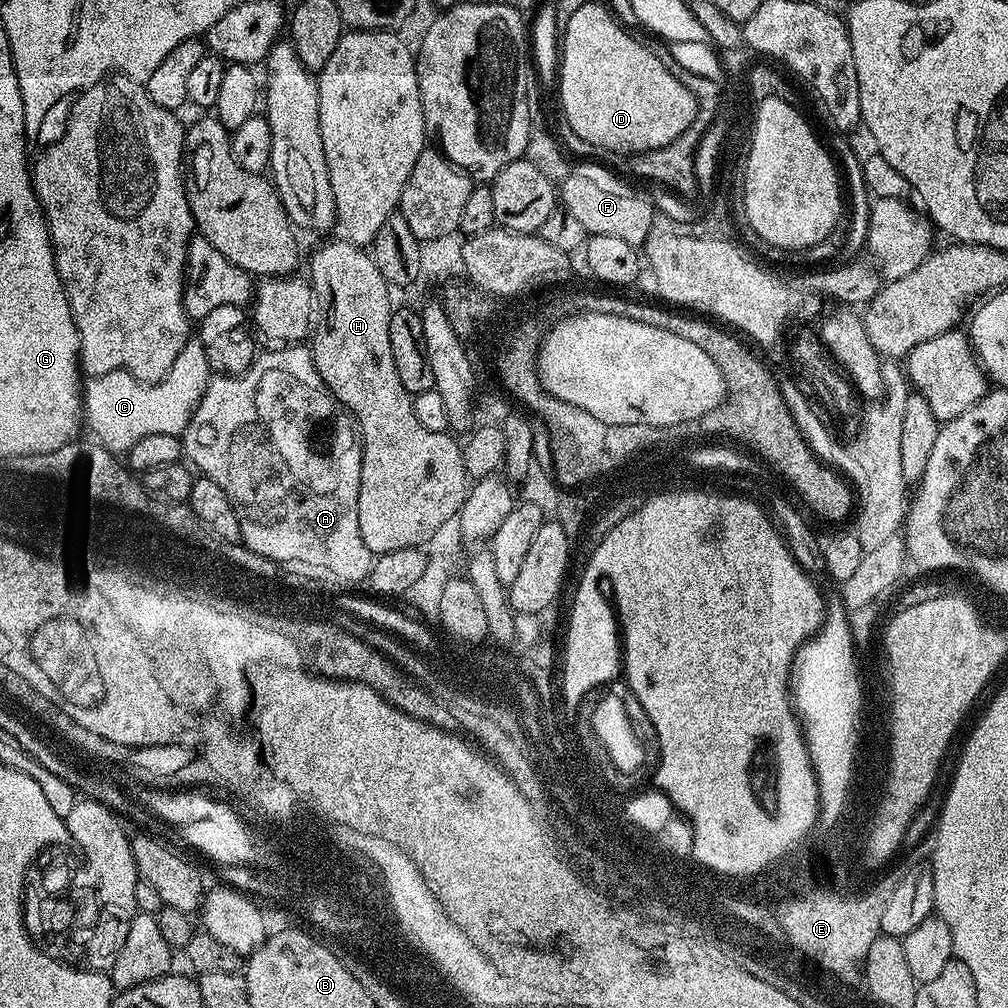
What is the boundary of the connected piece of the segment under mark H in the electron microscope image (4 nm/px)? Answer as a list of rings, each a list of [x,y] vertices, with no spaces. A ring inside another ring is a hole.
[[[346,238],[340,240],[328,240],[312,256],[312,276],[310,283],[314,293],[315,303],[324,311],[324,317],[319,317],[318,323],[314,328],[314,335],[310,340],[312,357],[320,377],[326,382],[326,386],[331,390],[332,395],[347,411],[351,412],[356,418],[356,423],[360,429],[364,453],[362,454],[362,474],[360,475],[360,498],[358,500],[358,525],[361,527],[362,540],[367,547],[375,554],[388,551],[402,550],[403,547],[419,548],[423,545],[436,530],[451,515],[459,513],[460,507],[464,504],[464,499],[468,497],[470,487],[470,477],[464,468],[462,448],[452,436],[447,436],[444,432],[435,432],[432,428],[427,428],[420,421],[420,416],[416,413],[416,408],[412,405],[414,400],[413,393],[402,386],[402,378],[398,378],[398,370],[394,370],[394,354],[390,354],[390,318],[394,311],[390,286],[382,278],[378,266],[374,266],[371,255],[361,245],[351,244]]]

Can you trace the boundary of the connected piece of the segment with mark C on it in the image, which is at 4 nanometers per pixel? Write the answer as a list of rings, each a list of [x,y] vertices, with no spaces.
[[[189,335],[174,365],[157,383],[144,384],[124,369],[89,377],[82,388],[85,423],[95,433],[97,441],[115,454],[126,454],[142,438],[152,434],[179,437],[188,428],[211,377],[209,359],[200,336]]]

